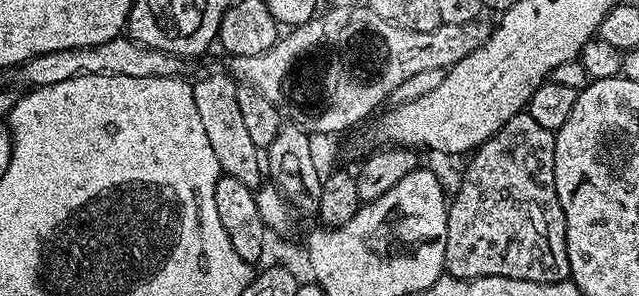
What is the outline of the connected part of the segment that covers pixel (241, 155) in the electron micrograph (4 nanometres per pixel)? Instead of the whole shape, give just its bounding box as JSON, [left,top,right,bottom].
[192,71,263,190]

